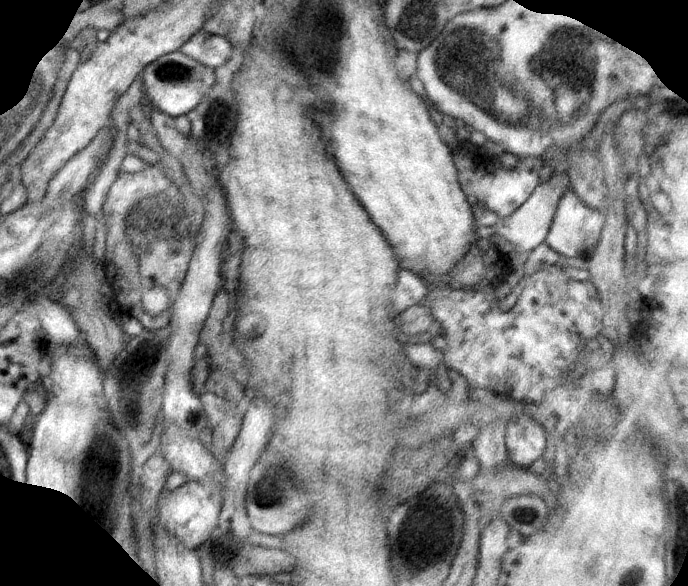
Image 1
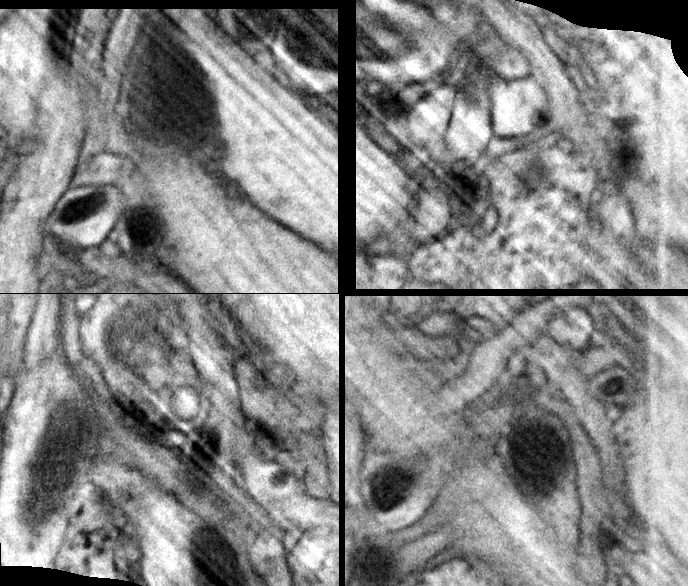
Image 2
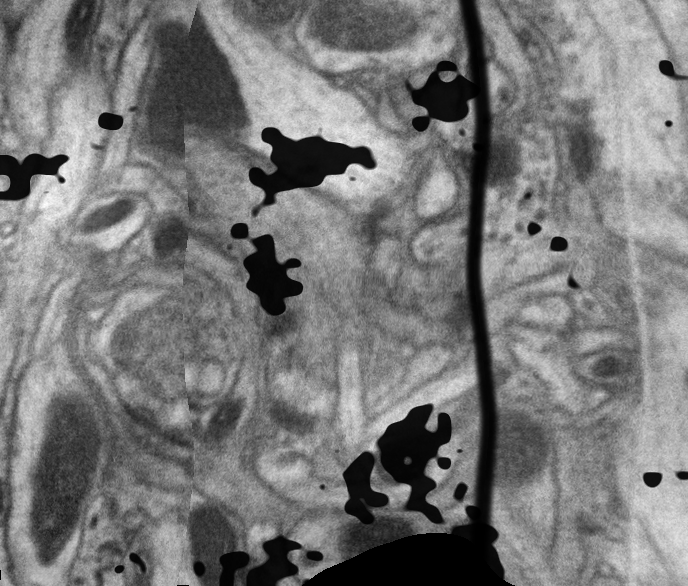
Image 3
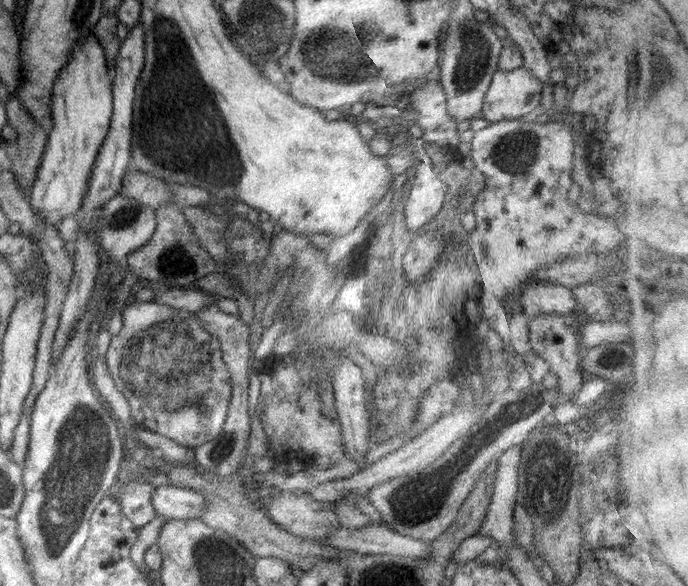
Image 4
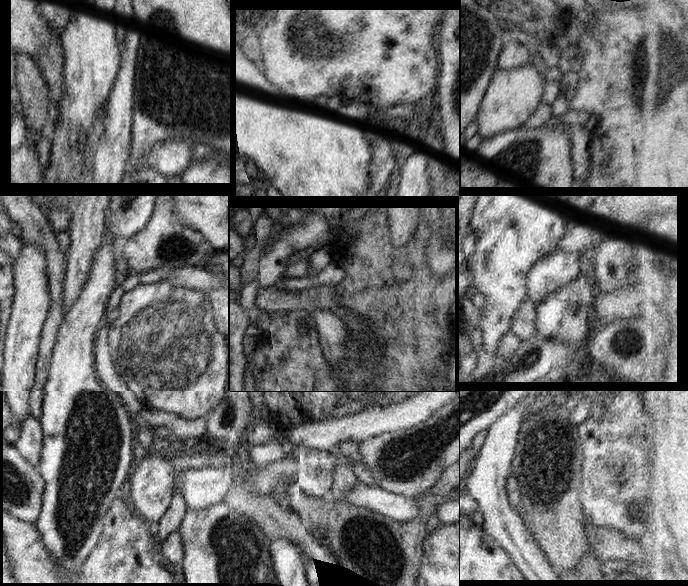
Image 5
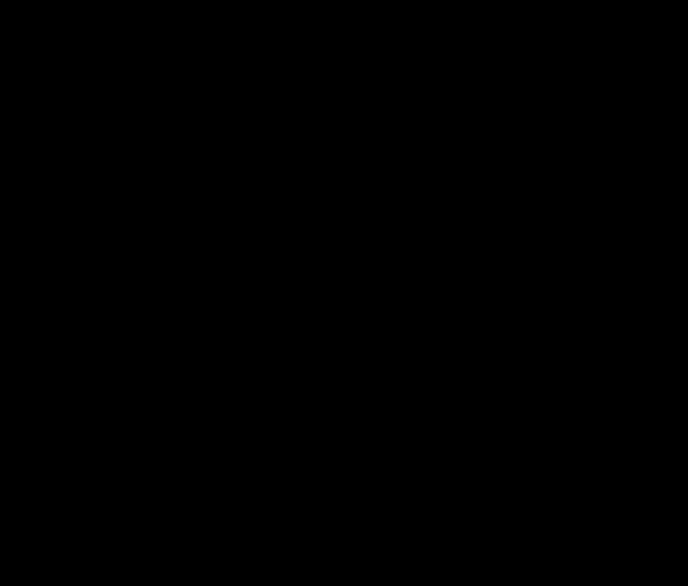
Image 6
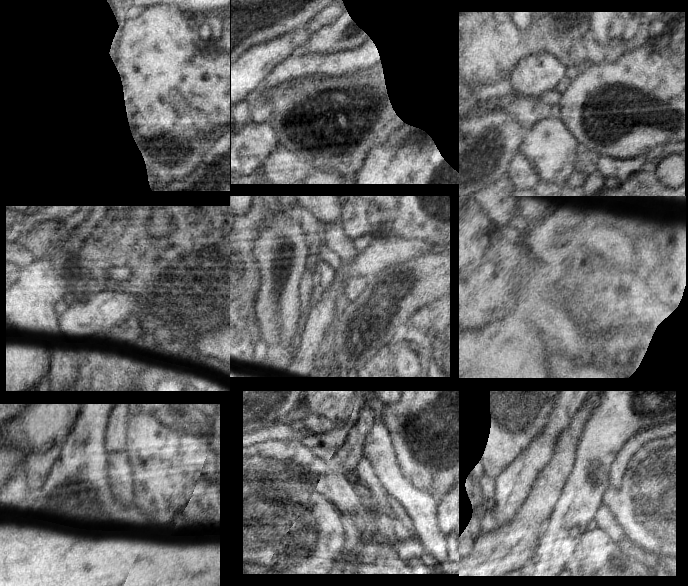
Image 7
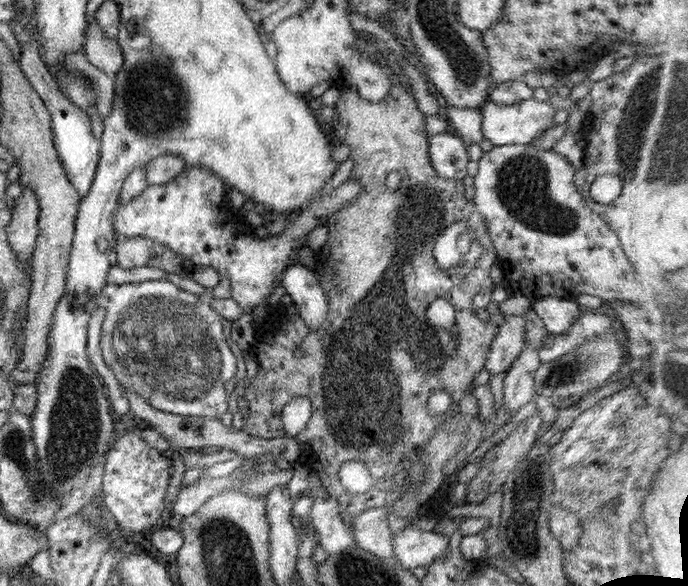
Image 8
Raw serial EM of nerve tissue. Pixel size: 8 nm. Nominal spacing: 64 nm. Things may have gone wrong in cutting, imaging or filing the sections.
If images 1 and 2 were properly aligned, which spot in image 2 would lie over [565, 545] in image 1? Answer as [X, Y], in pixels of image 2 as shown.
[661, 392]

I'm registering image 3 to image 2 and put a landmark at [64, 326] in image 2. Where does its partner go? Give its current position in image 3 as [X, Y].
[71, 333]

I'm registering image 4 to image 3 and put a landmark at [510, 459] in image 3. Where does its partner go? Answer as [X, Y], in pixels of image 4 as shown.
[545, 486]

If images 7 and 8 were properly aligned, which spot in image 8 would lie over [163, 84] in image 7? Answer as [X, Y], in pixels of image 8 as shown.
[338, 27]

